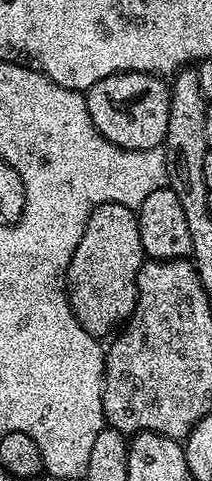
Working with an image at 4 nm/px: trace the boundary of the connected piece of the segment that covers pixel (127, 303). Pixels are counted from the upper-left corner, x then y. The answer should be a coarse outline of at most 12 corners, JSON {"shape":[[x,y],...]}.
{"shape":[[95,206],[67,268],[86,333],[135,310],[145,254],[136,210]]}

